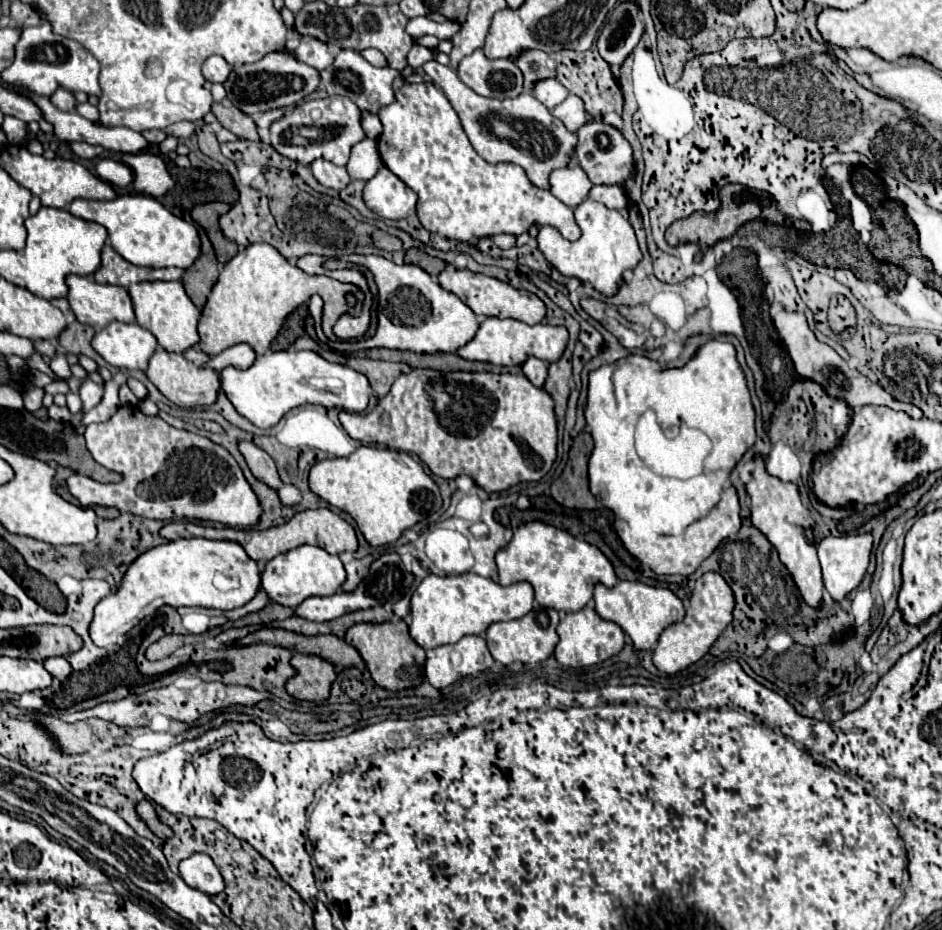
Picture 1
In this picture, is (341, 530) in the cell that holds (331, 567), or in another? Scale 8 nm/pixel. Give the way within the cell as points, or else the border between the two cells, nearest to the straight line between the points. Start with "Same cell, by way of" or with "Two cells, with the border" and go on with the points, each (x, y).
Two cells, with the border (267, 561), (272, 560), (278, 554), (289, 552), (304, 544), (319, 546), (330, 554), (339, 555)

